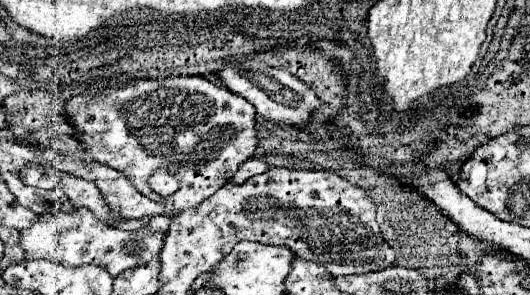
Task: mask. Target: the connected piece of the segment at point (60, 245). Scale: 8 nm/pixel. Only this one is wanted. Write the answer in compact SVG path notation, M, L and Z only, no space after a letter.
M74 209L72 213L38 215L32 227L20 231L18 245L24 249L26 259L48 259L52 263L62 263L64 267L94 263L112 277L118 277L128 269L136 269L156 259L164 245L164 233L152 231L148 223L138 231L126 231L100 221L90 209Z

